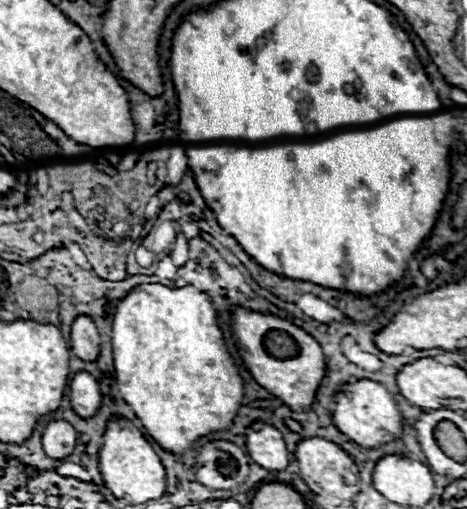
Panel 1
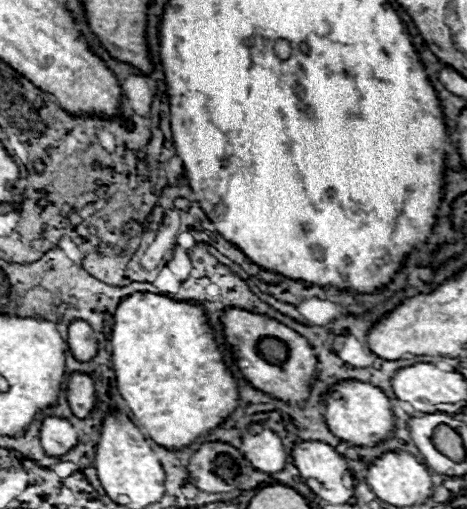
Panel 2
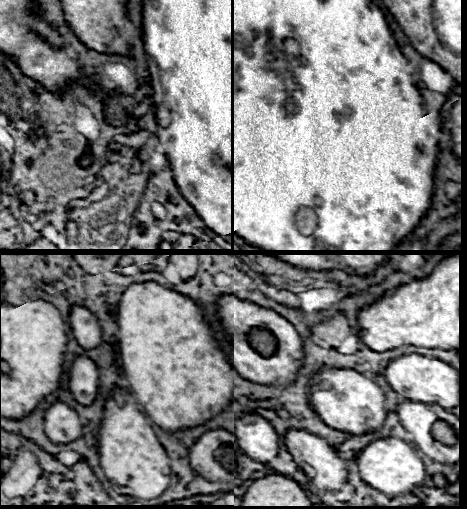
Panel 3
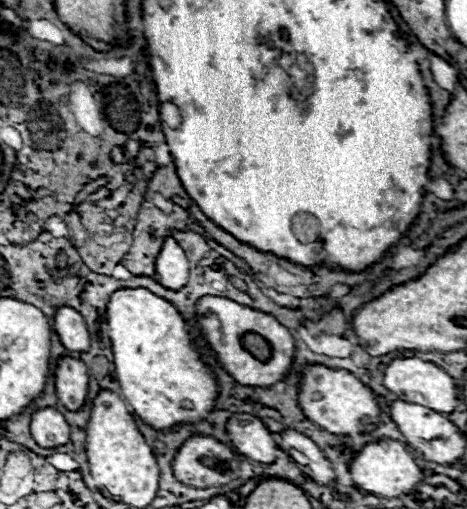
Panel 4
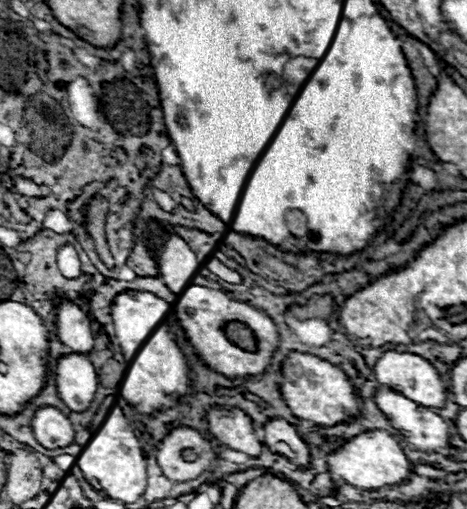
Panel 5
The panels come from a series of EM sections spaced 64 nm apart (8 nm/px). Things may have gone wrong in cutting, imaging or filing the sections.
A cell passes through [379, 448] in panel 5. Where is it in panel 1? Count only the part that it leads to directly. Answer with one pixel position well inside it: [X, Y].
[401, 480]

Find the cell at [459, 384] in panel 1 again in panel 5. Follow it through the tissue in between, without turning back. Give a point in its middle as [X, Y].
[415, 379]

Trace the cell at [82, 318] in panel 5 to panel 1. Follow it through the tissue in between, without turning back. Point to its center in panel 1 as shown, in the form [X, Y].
[86, 341]

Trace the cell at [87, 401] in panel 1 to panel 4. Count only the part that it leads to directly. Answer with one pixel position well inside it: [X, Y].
[73, 380]

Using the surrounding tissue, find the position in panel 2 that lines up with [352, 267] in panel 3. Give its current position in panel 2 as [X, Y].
[354, 274]

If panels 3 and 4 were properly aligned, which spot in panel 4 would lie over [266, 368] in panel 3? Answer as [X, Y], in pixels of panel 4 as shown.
[268, 375]

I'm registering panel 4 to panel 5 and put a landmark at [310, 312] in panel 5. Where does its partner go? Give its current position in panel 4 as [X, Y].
[318, 316]

